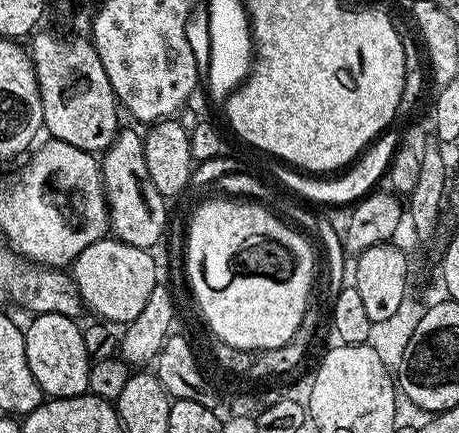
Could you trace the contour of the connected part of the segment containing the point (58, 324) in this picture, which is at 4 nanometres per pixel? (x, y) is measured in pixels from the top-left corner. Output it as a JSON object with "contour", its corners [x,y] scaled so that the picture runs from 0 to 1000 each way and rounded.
{"contour":[[[135,725],[72,727],[52,758],[57,790],[57,836],[65,836],[65,855],[74,873],[83,873],[83,891],[92,891],[98,917],[181,915],[192,905],[192,855],[196,834],[187,818],[187,790],[176,751],[168,741],[144,734]]]}

